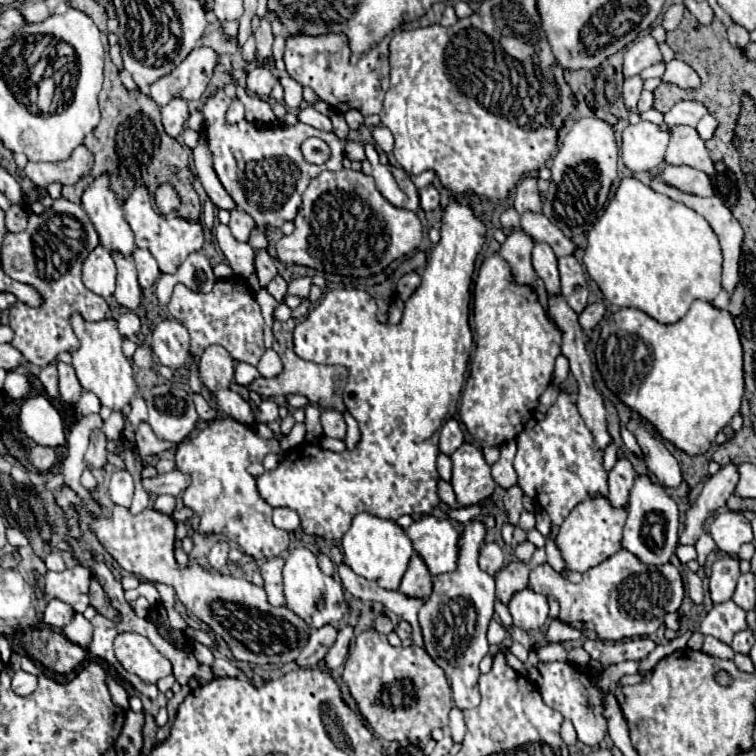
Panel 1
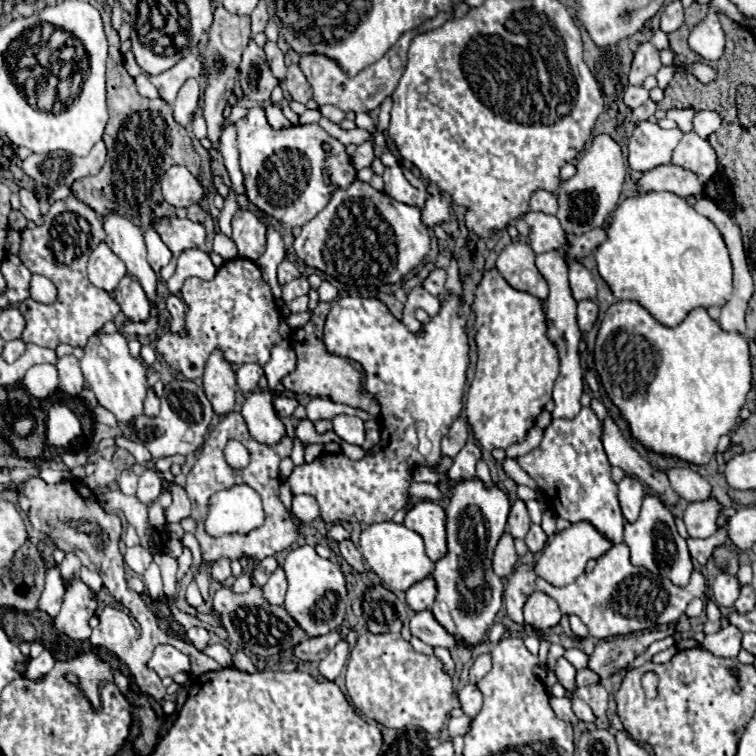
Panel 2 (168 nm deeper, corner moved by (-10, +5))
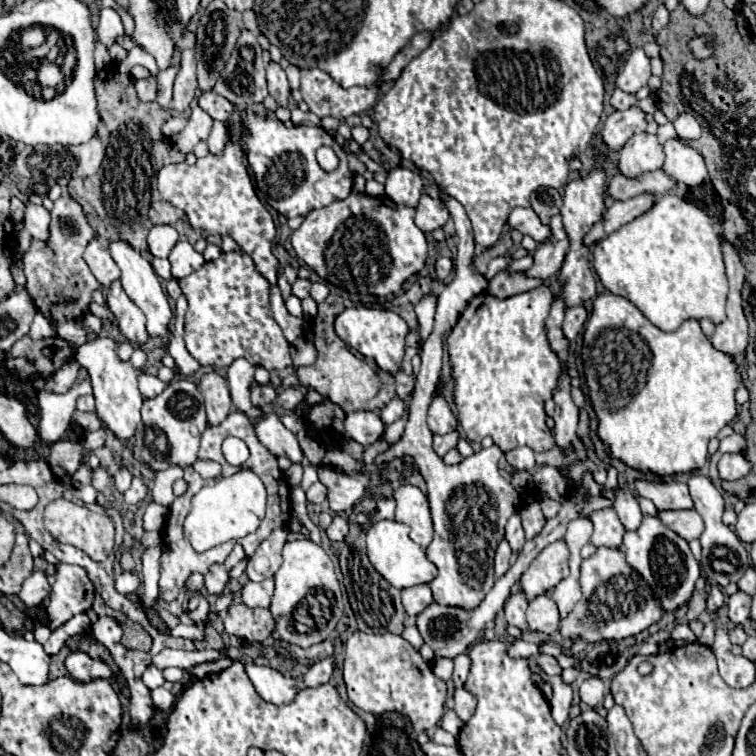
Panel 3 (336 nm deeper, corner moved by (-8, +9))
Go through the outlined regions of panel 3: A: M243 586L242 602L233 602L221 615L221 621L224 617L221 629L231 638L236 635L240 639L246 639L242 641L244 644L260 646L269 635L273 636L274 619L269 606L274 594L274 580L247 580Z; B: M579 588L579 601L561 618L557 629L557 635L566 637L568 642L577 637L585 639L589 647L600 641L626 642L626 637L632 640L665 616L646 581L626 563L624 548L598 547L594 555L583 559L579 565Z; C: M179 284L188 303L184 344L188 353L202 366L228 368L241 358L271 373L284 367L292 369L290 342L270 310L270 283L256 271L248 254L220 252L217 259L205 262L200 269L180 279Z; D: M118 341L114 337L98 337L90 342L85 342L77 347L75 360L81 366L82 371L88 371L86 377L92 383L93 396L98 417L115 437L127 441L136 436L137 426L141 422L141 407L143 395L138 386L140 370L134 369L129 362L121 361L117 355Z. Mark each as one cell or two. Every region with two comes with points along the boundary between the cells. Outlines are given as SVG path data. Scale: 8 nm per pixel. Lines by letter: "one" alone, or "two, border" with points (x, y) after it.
A: two, border (242, 602), (251, 607), (268, 608)
B: one
C: one
D: one

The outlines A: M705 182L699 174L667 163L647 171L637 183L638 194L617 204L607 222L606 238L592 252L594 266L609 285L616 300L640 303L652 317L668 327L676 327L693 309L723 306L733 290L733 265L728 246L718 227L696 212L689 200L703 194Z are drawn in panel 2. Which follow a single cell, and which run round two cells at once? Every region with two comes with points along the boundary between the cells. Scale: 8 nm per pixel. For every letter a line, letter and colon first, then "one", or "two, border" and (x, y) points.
A: two, border (638, 193), (649, 190), (668, 190), (688, 200)

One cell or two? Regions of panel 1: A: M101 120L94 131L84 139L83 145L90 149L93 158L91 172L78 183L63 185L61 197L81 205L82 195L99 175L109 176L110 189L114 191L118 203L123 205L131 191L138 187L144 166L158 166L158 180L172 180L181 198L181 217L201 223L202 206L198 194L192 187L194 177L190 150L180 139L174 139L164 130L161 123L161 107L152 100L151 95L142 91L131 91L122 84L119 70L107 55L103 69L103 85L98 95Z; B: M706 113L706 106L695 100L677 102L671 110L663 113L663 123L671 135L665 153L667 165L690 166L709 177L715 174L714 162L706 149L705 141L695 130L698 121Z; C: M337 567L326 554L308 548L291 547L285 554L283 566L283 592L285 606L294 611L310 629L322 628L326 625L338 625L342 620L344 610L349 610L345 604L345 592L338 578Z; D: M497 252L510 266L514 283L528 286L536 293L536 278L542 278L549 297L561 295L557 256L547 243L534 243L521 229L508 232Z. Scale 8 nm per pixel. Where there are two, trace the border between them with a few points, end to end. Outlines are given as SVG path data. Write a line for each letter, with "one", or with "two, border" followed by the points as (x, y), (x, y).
A: one
B: two, border (694, 127), (676, 125), (670, 133)
C: two, border (316, 550), (315, 555), (318, 566), (326, 574), (335, 576)
D: two, border (535, 243), (531, 250), (530, 261), (537, 276)

